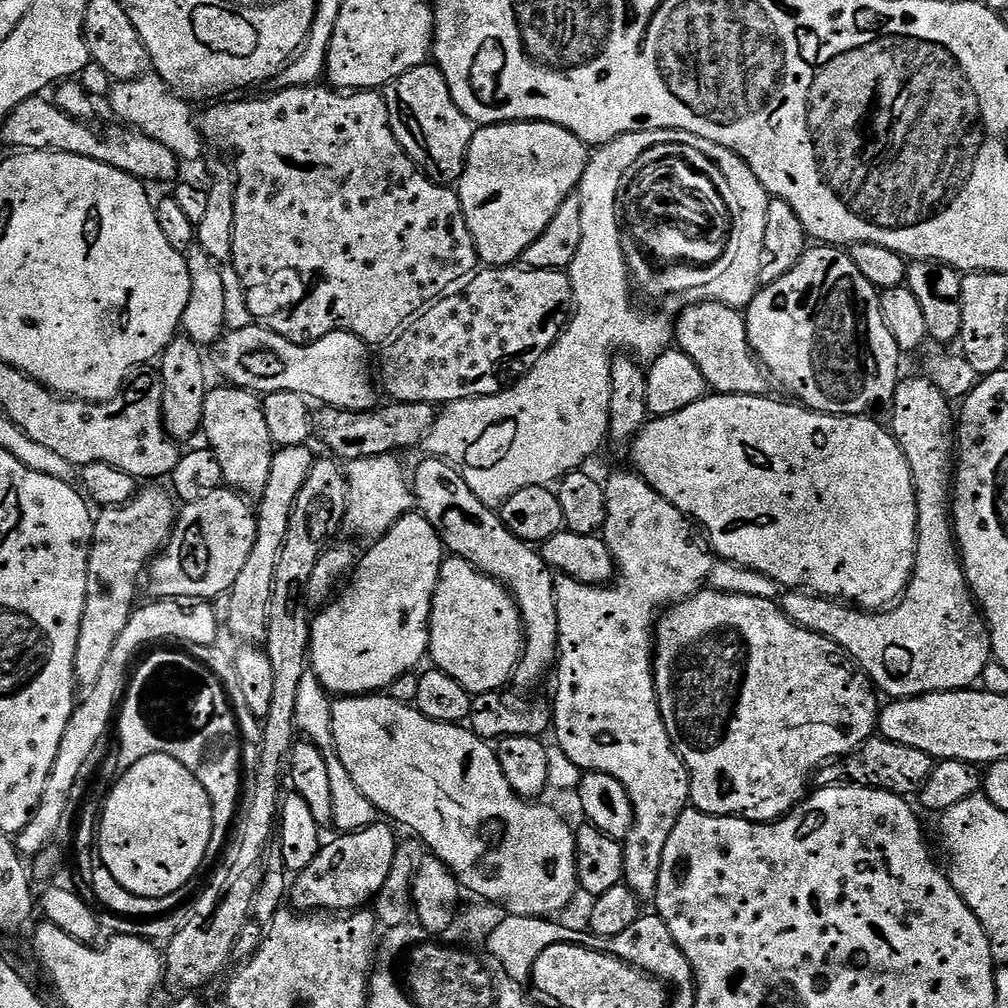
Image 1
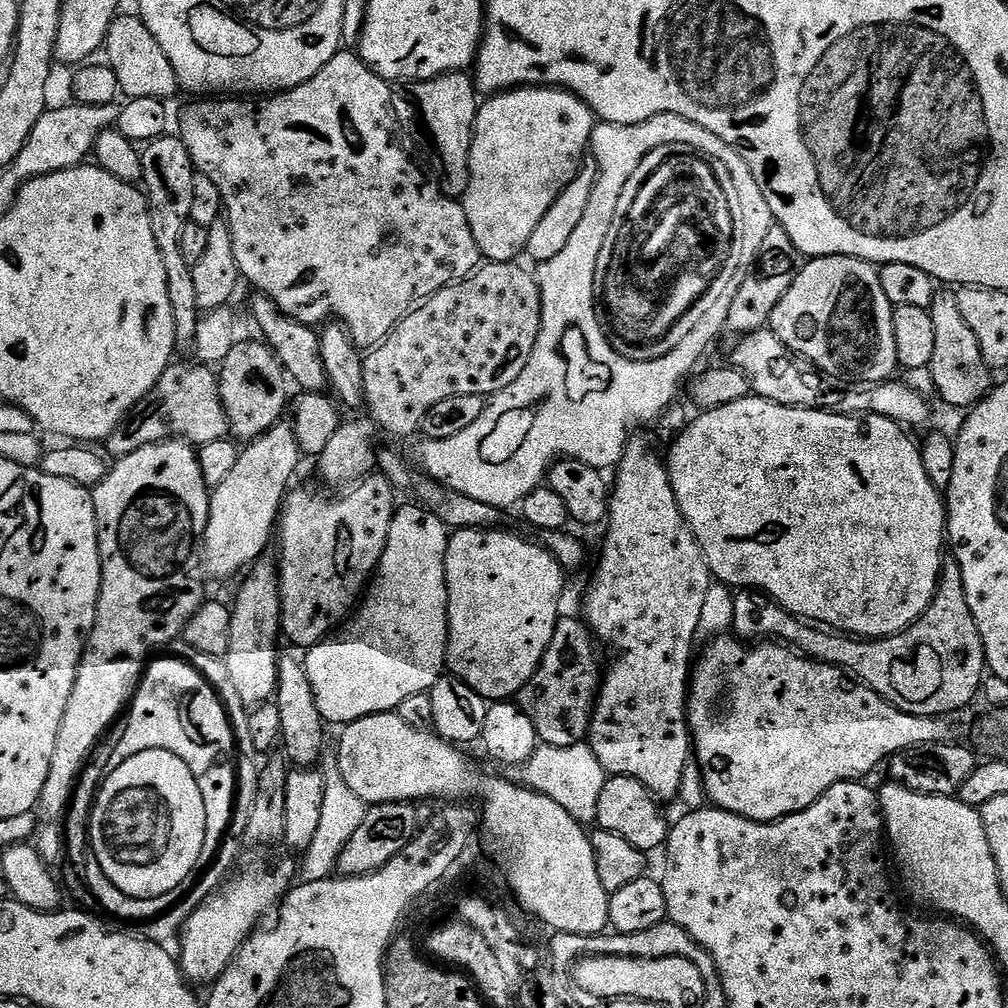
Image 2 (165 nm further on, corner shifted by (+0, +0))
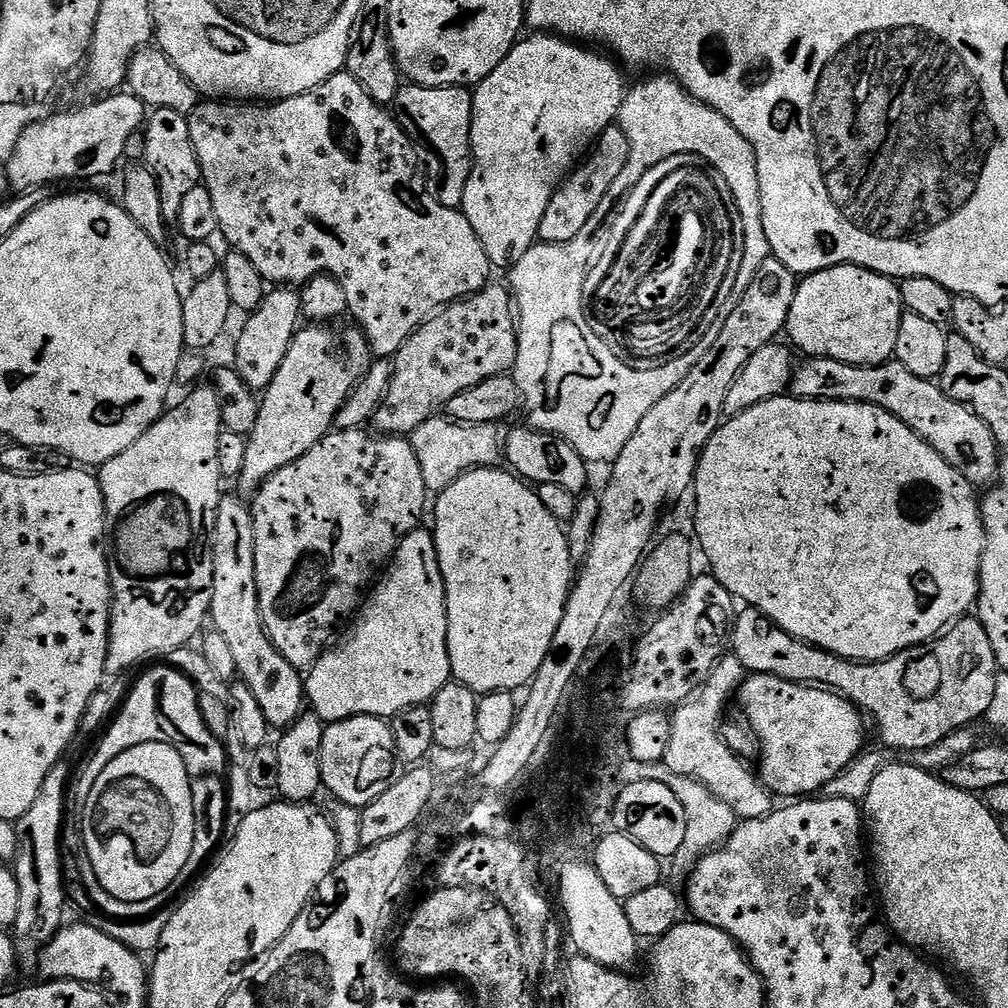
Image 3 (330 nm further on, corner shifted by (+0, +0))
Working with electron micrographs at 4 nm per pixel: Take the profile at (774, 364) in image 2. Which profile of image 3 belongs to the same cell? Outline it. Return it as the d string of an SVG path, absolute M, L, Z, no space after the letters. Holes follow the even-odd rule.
M825 356L804 358L801 361L801 364L799 361L792 369L790 385L791 395L797 400L837 400L878 406L894 414L898 422L910 426L910 430L914 430L918 438L922 438L930 447L938 450L938 454L942 454L942 458L946 458L946 462L950 462L950 466L957 468L974 486L988 486L997 479L1002 452L990 426L986 426L986 422L978 418L978 414L954 402L954 398L950 398L940 389L939 383L918 378L918 374L910 374L910 370L906 370L906 366L902 366L894 358L887 364L847 364Z

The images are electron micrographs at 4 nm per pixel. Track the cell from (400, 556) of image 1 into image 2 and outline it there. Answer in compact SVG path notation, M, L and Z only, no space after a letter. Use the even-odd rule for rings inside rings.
M408 502L405 508L404 505L397 507L396 513L392 515L392 521L390 522L390 534L386 538L386 550L382 554L380 564L376 567L375 573L362 599L359 601L354 615L339 629L339 632L341 631L340 636L333 635L331 638L325 638L320 643L315 644L313 648L307 649L305 656L308 657L303 657L302 663L306 674L310 678L310 686L314 690L314 702L318 702L320 716L329 725L353 724L356 720L373 716L379 712L393 711L404 699L410 698L410 694L422 694L431 690L434 682L445 675L448 658L448 587L446 586L444 559L448 549L449 535L450 530L446 525L438 522L438 518L434 518L434 514L430 514L419 504Z

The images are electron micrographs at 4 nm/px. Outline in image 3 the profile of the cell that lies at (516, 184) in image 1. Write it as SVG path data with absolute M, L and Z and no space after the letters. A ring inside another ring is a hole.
M532 34L529 40L524 38L517 42L510 50L510 54L502 58L500 65L481 84L475 85L472 92L472 173L466 182L462 211L470 226L474 226L474 234L478 234L478 242L482 242L482 250L486 250L486 258L490 258L493 269L511 269L512 265L518 262L518 258L522 258L522 254L526 254L526 250L530 250L533 244L537 243L542 226L542 214L546 214L546 206L550 206L550 198L554 198L560 185L577 167L581 157L595 145L597 138L605 130L613 127L614 121L619 117L620 107L626 95L626 83L624 84L619 72L621 69L615 59L599 51L591 52L588 48L591 47L581 46L555 34Z

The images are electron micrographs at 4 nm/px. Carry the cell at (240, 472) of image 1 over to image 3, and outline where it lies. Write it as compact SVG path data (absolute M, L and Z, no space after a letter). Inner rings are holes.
M276 286L265 295L260 307L251 313L252 316L244 324L240 337L236 340L236 373L253 390L263 390L270 386L274 374L278 374L278 366L282 366L282 358L286 358L286 350L301 323L300 293L288 286Z

